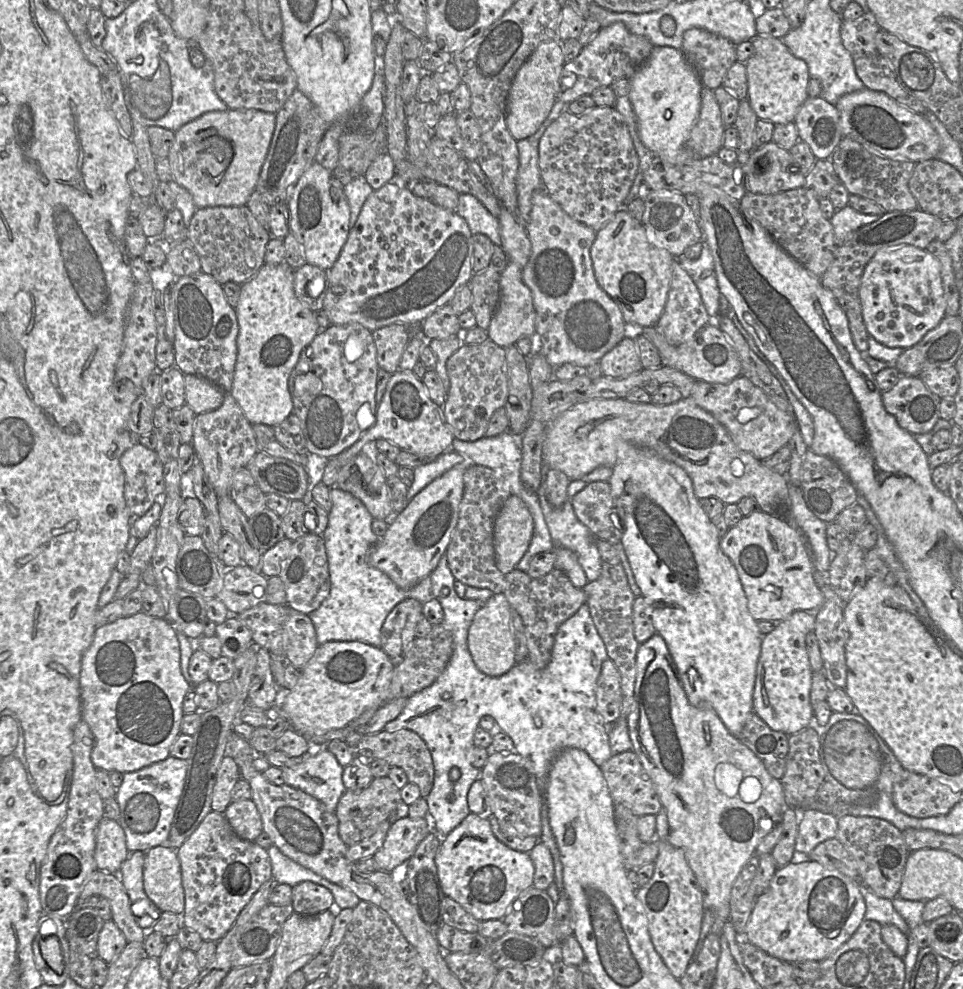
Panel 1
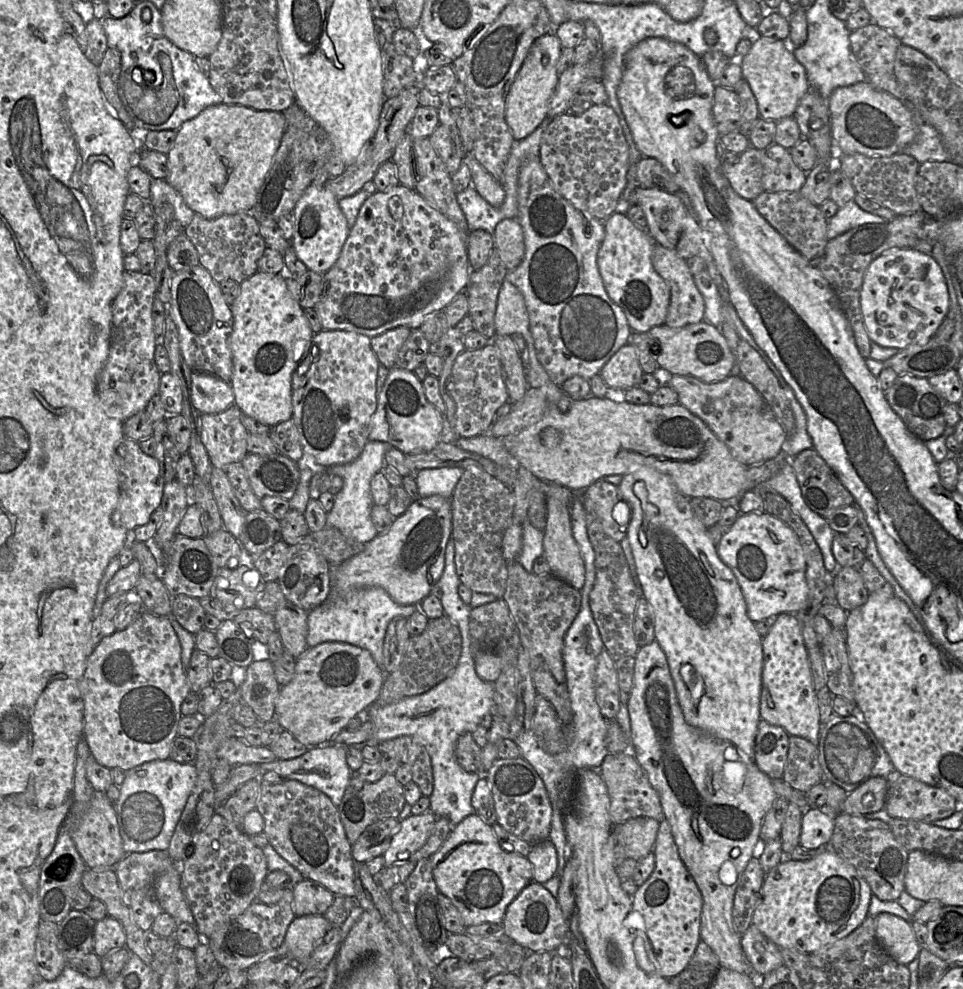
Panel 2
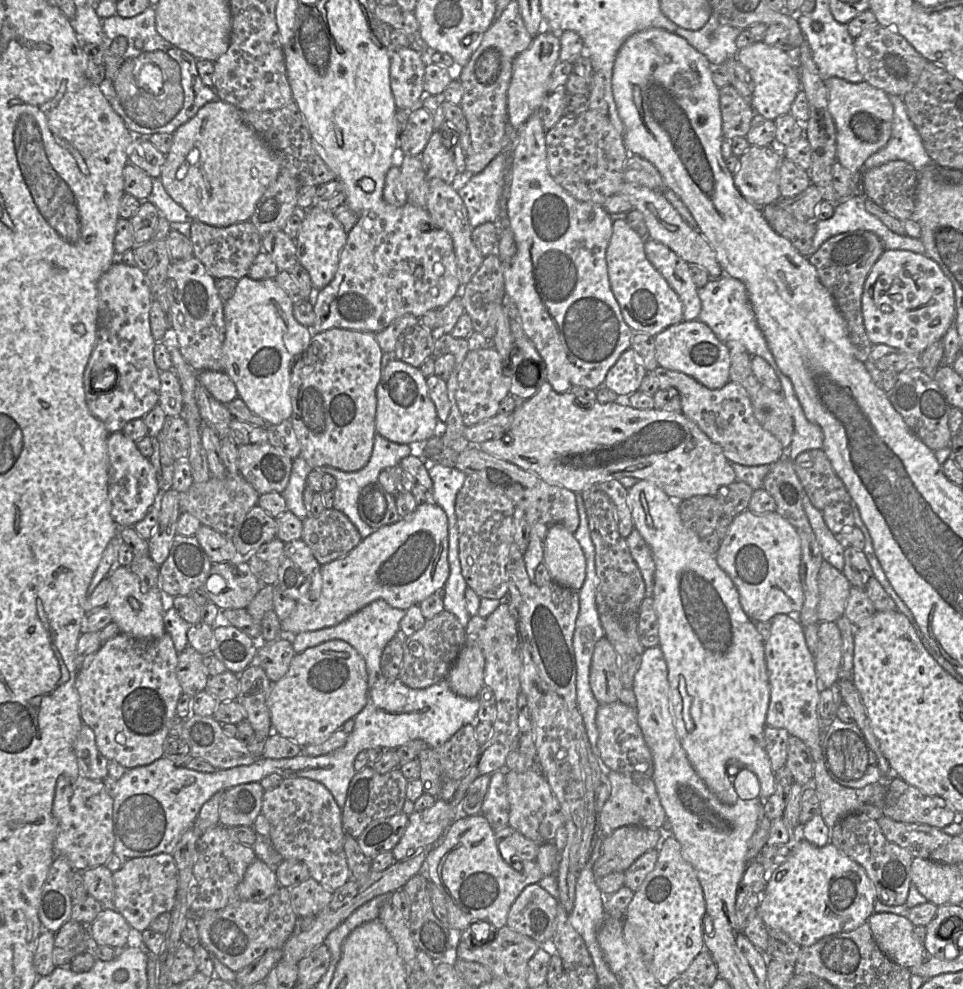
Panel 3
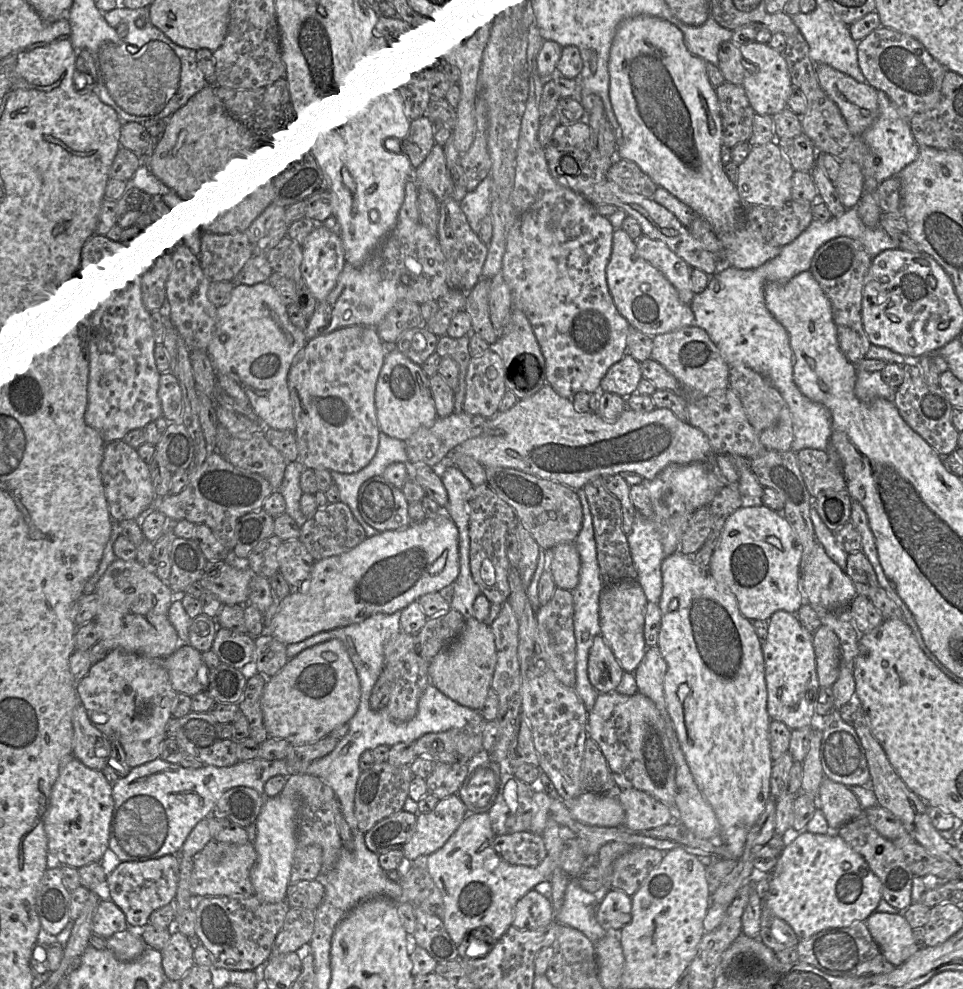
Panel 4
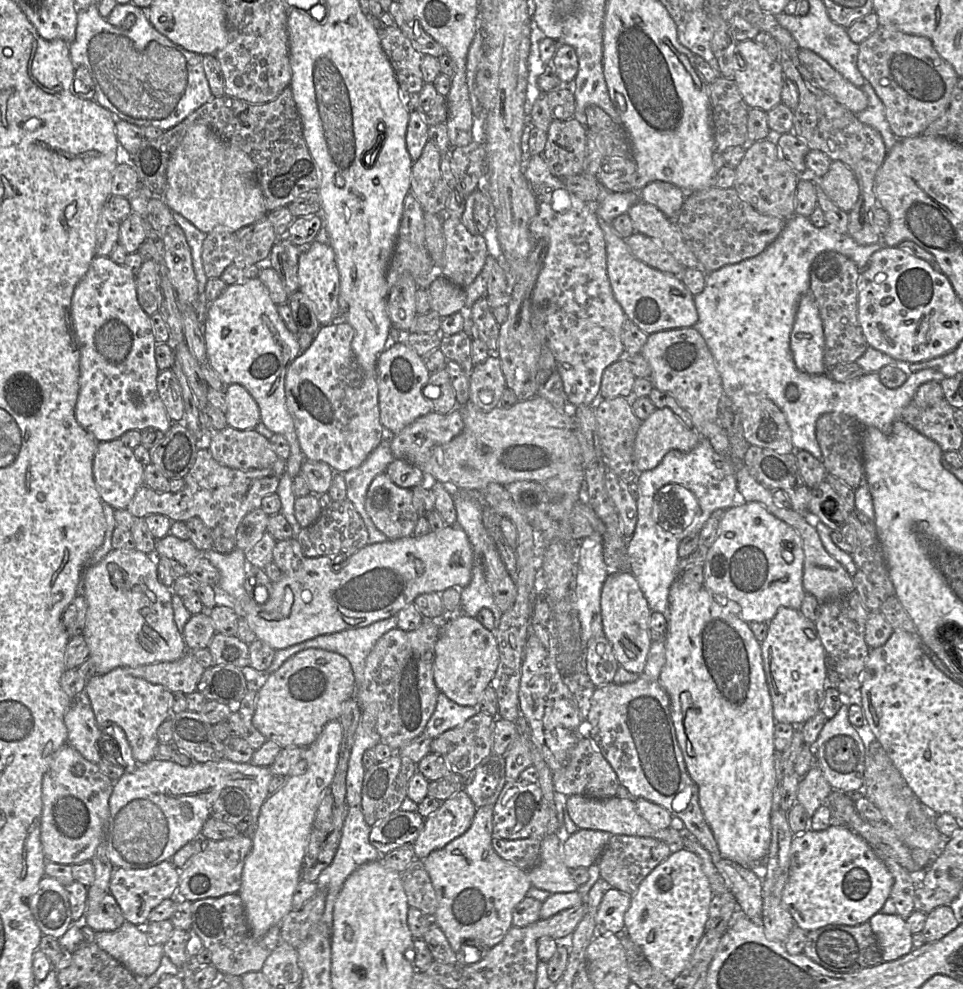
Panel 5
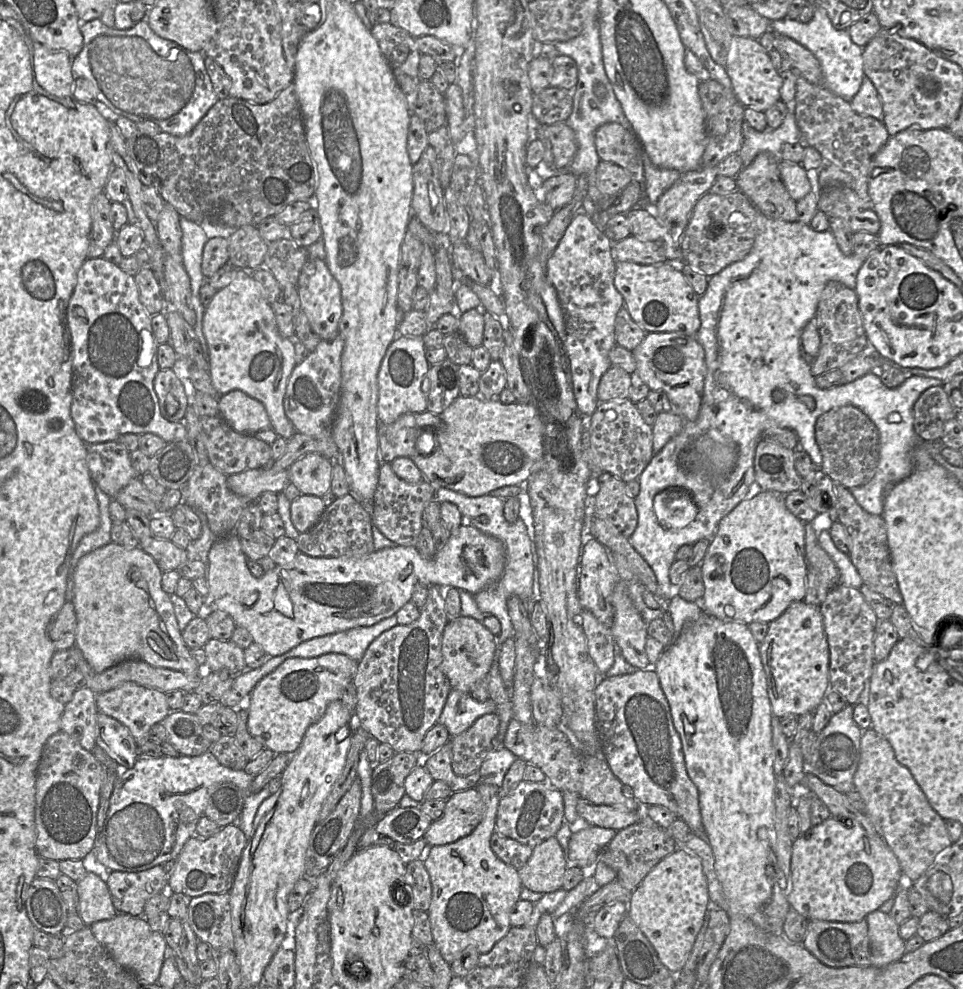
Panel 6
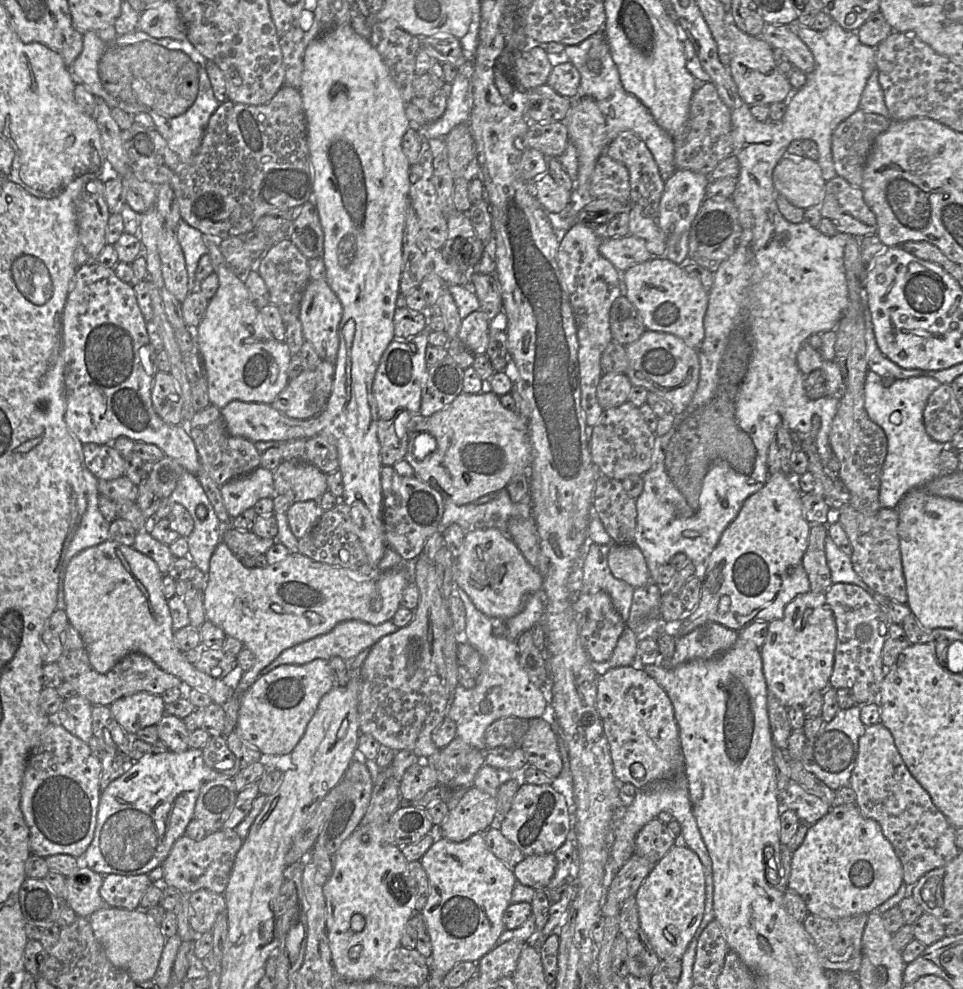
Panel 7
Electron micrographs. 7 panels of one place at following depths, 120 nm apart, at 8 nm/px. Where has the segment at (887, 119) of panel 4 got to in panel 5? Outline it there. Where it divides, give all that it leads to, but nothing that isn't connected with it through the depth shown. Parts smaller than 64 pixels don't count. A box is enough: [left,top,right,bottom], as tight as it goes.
[855,81,898,152]

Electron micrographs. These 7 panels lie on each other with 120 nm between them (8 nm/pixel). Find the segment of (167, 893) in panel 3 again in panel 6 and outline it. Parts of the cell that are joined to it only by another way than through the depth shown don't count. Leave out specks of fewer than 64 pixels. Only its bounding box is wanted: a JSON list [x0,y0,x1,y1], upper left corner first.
[106,865,169,917]

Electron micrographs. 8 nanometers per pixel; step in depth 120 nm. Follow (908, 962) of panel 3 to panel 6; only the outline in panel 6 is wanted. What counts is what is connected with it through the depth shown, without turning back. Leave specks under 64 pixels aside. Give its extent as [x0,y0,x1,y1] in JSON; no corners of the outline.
[865,910,905,967]

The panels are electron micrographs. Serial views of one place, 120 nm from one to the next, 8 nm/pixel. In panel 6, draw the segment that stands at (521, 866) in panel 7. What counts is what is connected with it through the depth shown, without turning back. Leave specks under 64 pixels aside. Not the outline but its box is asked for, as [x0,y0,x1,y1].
[518,836,567,893]

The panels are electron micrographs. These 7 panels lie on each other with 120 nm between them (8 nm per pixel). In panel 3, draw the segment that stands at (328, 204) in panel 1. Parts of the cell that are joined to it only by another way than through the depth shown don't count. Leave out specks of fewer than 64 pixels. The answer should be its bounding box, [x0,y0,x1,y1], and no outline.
[294,206,347,290]

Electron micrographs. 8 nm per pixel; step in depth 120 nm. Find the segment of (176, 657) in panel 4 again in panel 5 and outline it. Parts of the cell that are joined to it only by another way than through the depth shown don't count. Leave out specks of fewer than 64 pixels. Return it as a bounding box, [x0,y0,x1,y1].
[119,651,205,694]

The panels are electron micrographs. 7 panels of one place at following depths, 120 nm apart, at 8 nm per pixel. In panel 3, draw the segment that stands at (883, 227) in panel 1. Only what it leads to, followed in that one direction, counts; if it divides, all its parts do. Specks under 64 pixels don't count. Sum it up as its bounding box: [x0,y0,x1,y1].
[807,230,884,363]

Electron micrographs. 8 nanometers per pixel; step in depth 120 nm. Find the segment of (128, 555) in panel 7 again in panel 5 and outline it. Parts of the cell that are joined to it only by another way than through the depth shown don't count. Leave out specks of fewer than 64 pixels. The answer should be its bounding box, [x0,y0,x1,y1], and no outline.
[83,549,187,675]

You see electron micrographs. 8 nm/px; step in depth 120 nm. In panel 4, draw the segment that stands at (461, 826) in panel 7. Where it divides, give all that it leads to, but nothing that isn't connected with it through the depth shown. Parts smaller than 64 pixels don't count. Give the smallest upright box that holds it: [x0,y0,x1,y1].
[402,794,468,863]

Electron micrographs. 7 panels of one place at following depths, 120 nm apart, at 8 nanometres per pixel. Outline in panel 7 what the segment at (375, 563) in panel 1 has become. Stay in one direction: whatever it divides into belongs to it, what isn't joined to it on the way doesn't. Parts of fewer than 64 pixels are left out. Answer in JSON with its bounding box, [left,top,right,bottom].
[202,528,544,738]

